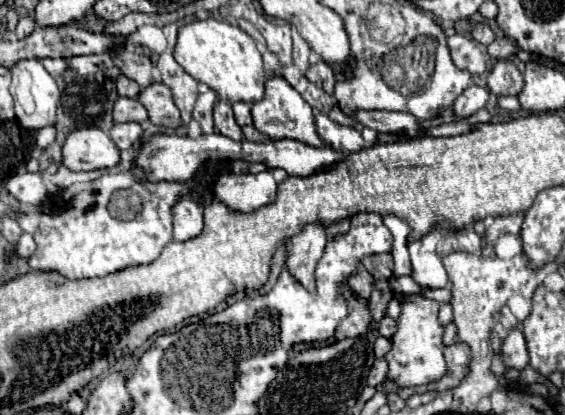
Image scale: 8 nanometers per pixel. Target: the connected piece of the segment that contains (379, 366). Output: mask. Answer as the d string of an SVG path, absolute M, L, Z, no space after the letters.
M376 358L372 368L370 368L370 374L368 374L368 384L370 386L378 386L386 378L388 378L388 362L384 358Z

